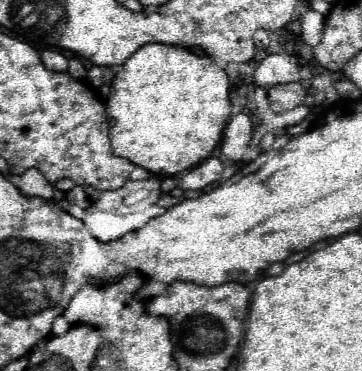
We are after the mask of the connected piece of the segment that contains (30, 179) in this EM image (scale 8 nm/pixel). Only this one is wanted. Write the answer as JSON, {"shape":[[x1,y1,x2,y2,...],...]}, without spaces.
{"shape":[[28,168,22,176,20,176,20,190,26,196,40,196,40,198,52,198,54,194,54,186,48,184,42,174,34,168]]}

